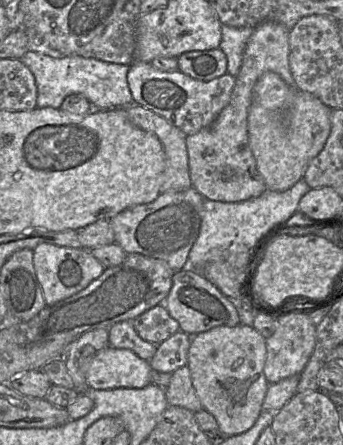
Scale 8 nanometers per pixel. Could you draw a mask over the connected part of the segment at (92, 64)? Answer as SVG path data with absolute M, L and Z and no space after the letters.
M33 51L25 53L20 60L35 77L37 108L60 109L64 99L71 94L84 95L94 109L125 108L133 103L127 82L130 65L109 63L79 55L53 57Z

